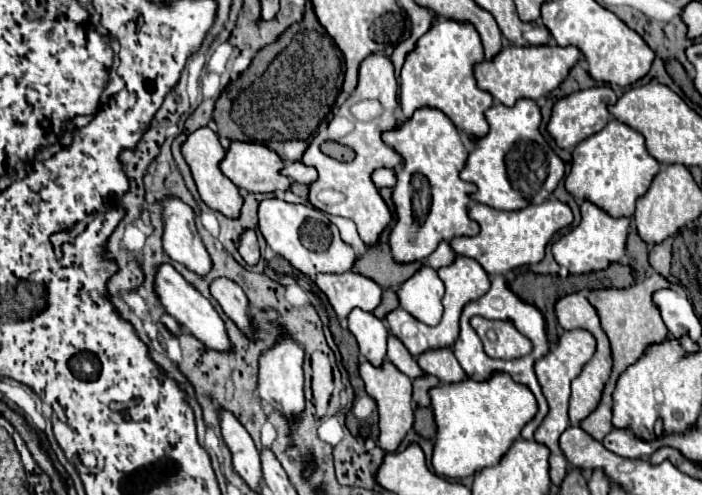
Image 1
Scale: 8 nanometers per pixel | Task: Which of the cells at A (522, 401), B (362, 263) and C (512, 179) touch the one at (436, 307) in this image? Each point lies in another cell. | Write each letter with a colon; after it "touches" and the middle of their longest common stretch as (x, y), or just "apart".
A: apart
B: touches (410, 276)
C: apart

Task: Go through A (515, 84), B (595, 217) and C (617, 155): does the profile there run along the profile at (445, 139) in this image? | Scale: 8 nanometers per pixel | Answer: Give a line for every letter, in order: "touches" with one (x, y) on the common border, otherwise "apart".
A: apart
B: apart
C: apart

